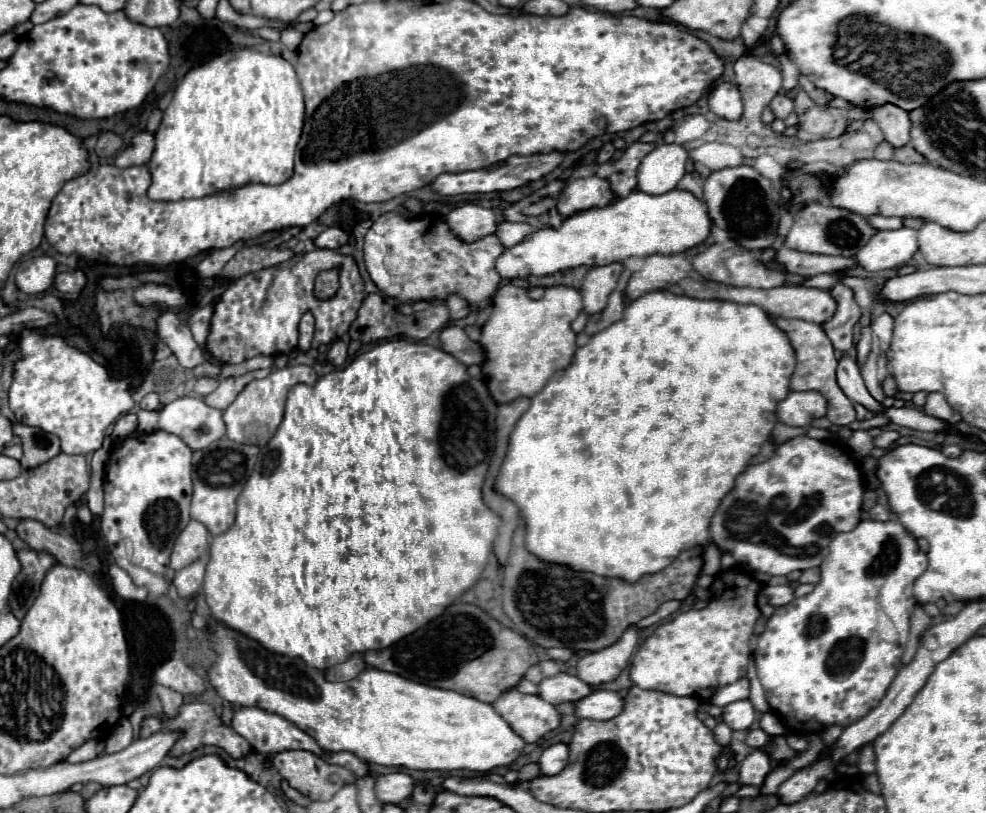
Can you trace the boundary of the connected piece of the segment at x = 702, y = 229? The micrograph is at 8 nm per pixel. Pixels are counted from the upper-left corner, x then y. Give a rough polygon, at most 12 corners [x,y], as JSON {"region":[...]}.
{"region":[[687,190],[633,192],[505,250],[503,278],[681,254],[711,234]]}

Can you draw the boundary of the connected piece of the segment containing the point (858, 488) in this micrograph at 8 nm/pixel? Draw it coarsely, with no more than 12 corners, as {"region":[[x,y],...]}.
{"region":[[797,436],[749,466],[711,540],[769,576],[859,524],[855,458]]}

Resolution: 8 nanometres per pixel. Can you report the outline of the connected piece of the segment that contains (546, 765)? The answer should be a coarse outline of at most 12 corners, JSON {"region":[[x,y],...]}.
{"region":[[549,746],[539,760],[543,776],[557,776],[567,766],[567,746]]}

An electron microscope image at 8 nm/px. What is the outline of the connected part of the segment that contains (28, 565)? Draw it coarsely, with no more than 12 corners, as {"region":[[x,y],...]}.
{"region":[[19,550],[23,568],[9,606],[21,620],[39,596],[45,572],[57,564],[49,552]]}

